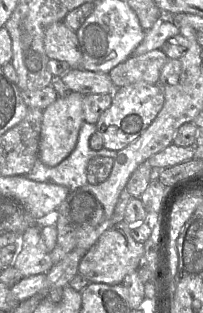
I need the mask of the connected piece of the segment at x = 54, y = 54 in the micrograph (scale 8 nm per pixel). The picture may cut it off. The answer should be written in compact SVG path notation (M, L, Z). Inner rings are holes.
M62 21L52 23L46 28L44 48L50 59L66 62L73 69L82 69L82 52L76 32Z

